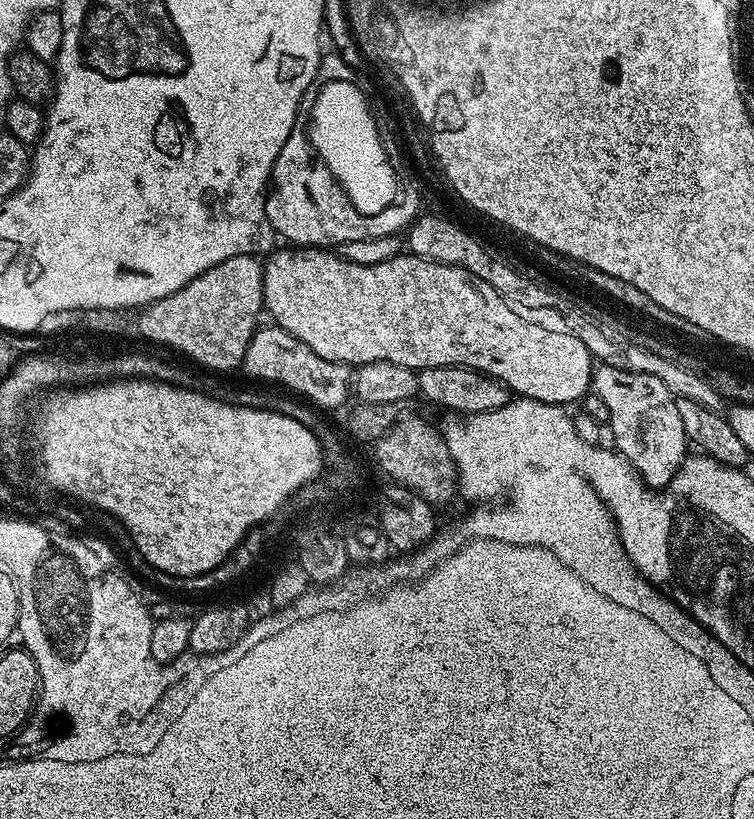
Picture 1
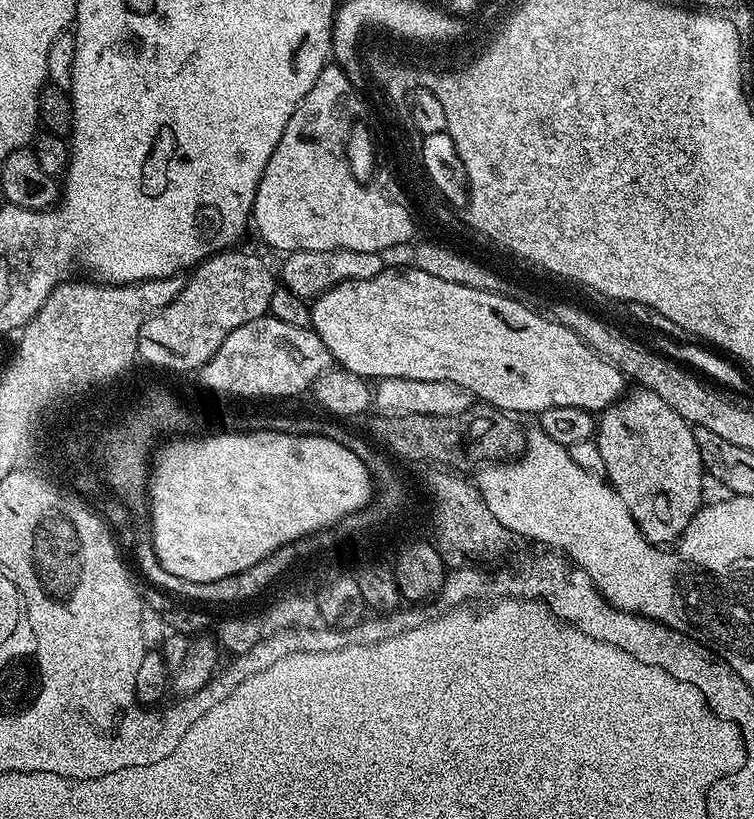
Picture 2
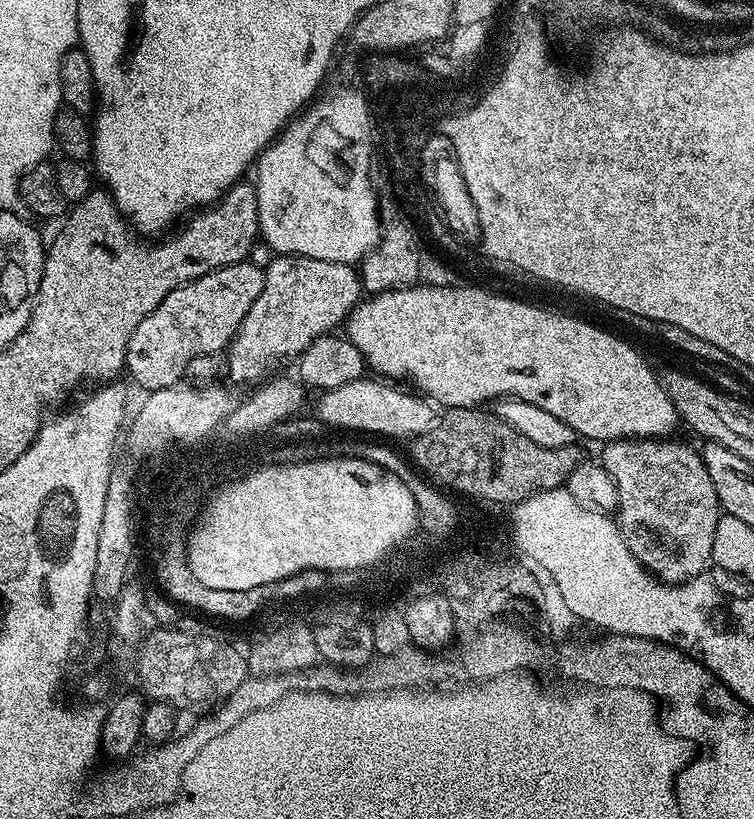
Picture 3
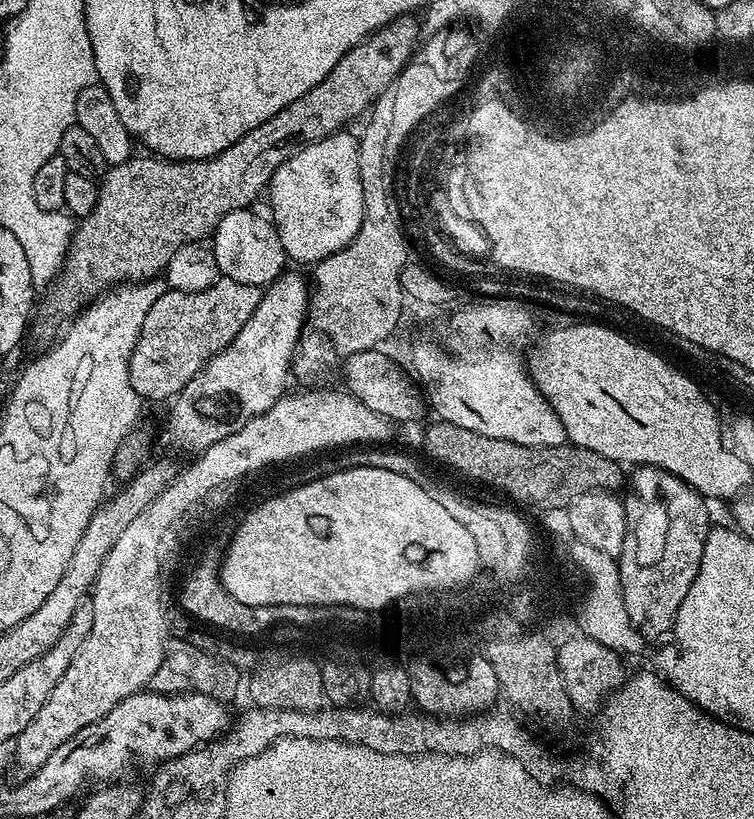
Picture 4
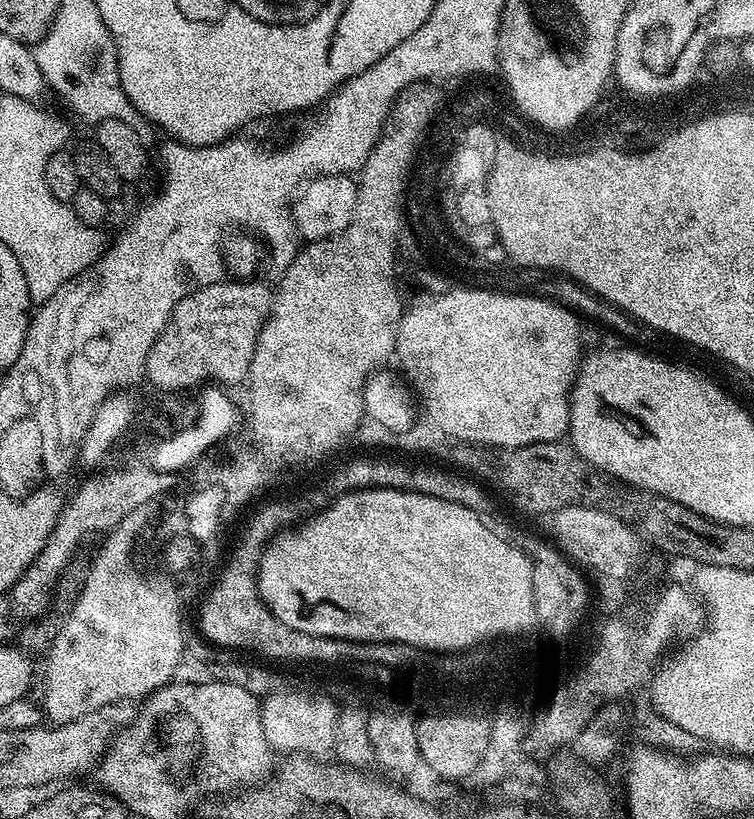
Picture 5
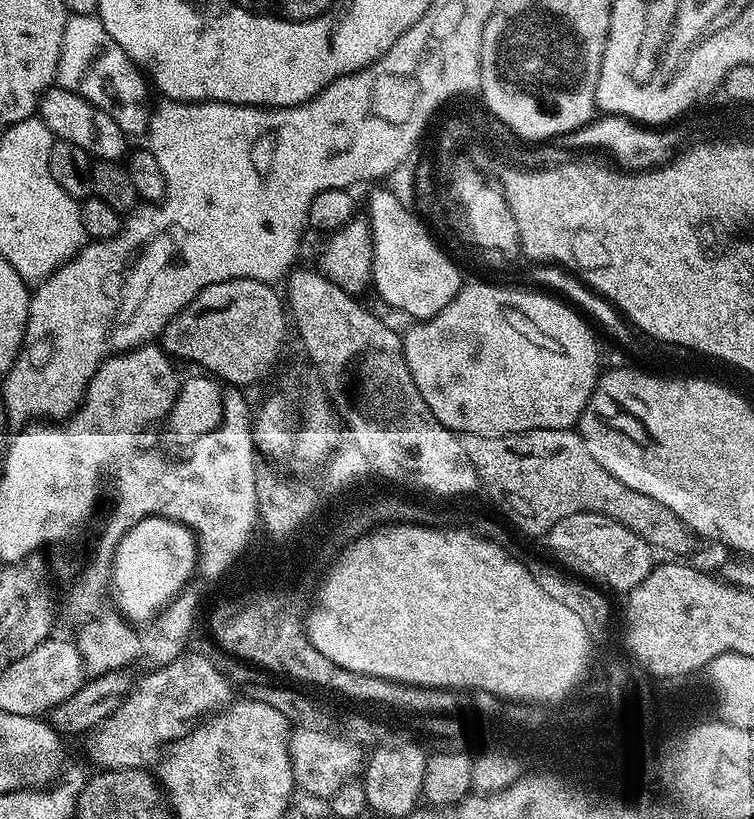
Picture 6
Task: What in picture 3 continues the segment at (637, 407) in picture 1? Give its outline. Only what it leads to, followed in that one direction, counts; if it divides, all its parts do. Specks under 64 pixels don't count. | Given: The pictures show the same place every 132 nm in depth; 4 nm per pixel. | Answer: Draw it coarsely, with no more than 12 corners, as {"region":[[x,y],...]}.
{"region":[[613,440],[624,541],[668,584],[711,563],[717,490],[675,440]]}

